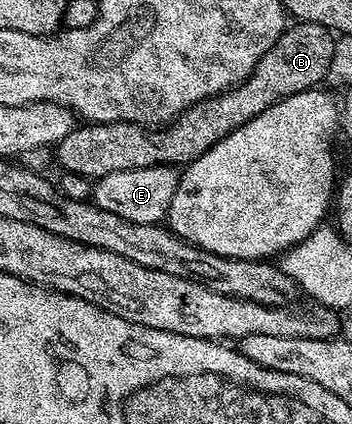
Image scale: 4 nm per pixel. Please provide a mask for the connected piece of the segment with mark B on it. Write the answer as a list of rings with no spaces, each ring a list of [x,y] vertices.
[[[298,21],[291,24],[280,35],[277,43],[262,56],[253,75],[244,83],[237,85],[235,89],[229,89],[227,93],[218,93],[215,97],[206,97],[200,103],[185,109],[176,120],[162,128],[133,125],[127,121],[113,121],[103,125],[79,124],[71,133],[64,135],[62,141],[58,142],[56,146],[57,164],[62,164],[61,168],[67,173],[91,179],[112,175],[116,171],[143,169],[144,167],[153,167],[153,165],[185,167],[190,162],[200,159],[200,155],[204,155],[204,151],[216,147],[216,143],[220,143],[220,139],[232,135],[232,131],[236,131],[236,127],[244,127],[244,123],[248,123],[248,119],[256,119],[256,115],[260,115],[260,111],[268,111],[268,107],[272,107],[292,95],[300,95],[309,89],[319,88],[325,82],[328,69],[332,64],[335,42],[335,34],[331,30],[325,29],[320,23]]]

